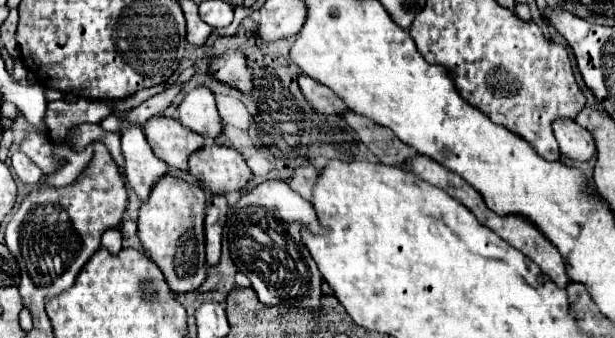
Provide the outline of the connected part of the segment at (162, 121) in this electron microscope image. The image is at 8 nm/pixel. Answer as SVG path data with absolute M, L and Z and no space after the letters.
M151 117L145 123L145 137L153 147L153 153L163 159L169 167L187 171L187 159L197 149L205 147L205 139L191 129L183 127L179 121L169 117Z

